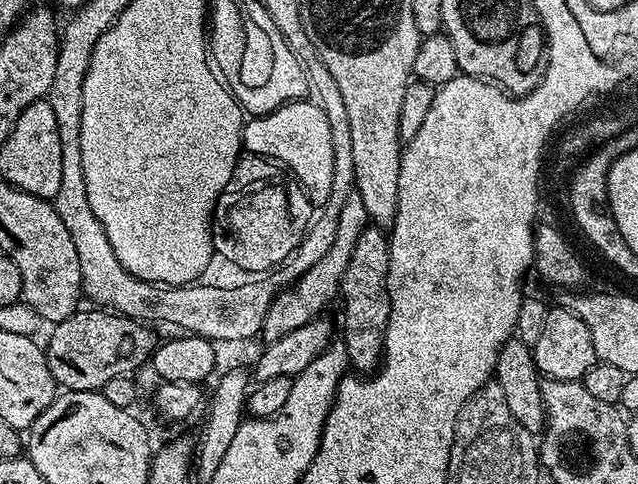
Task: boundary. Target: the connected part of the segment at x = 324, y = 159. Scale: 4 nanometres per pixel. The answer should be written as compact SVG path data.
M297 99L282 105L281 108L275 109L274 112L259 115L250 118L243 128L243 144L246 152L251 152L261 157L267 157L283 163L292 172L292 178L303 186L310 199L312 208L320 209L328 201L329 194L332 190L333 177L333 145L332 135L329 130L329 121L320 106L313 101Z

